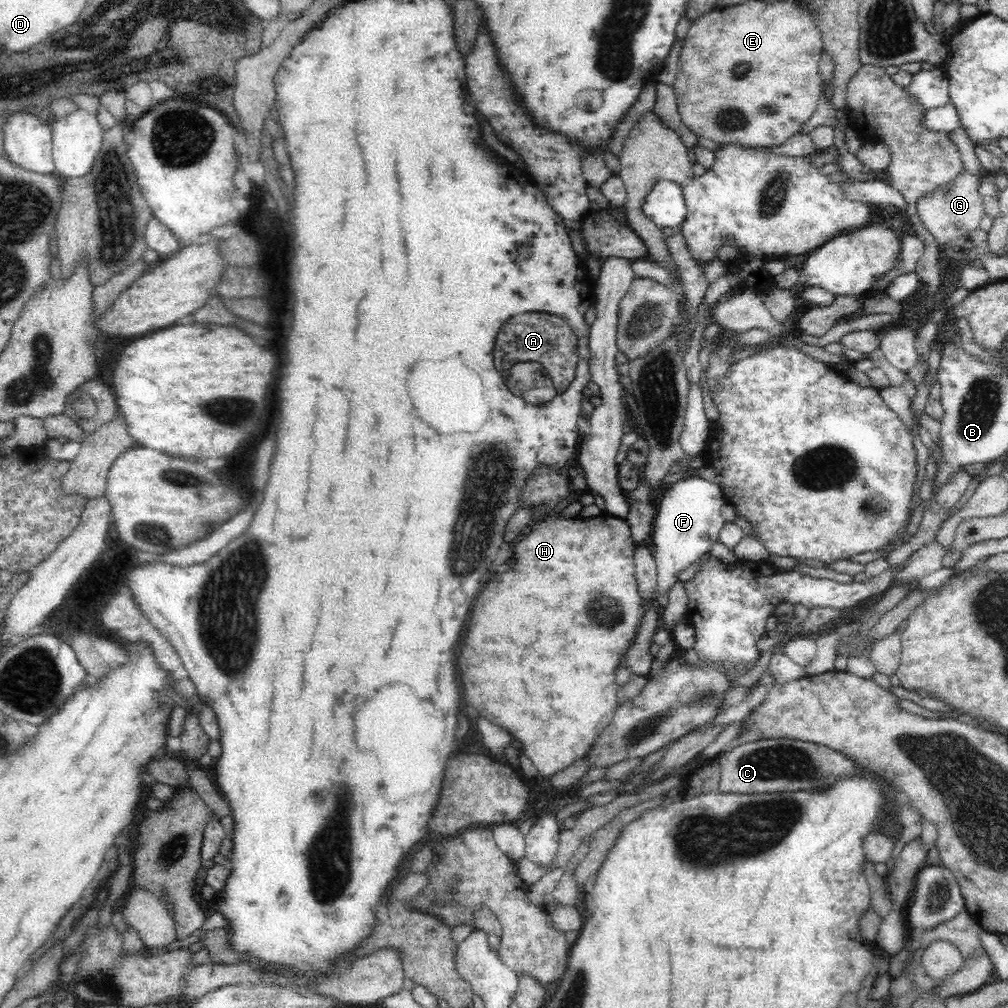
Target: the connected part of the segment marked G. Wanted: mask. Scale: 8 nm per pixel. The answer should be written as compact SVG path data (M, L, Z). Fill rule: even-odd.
M965 168L960 170L959 176L948 181L946 186L940 186L930 193L924 193L924 198L916 200L916 211L926 230L932 234L936 244L941 248L943 244L962 238L965 234L979 228L984 212L984 193L980 192L981 178L968 172Z

